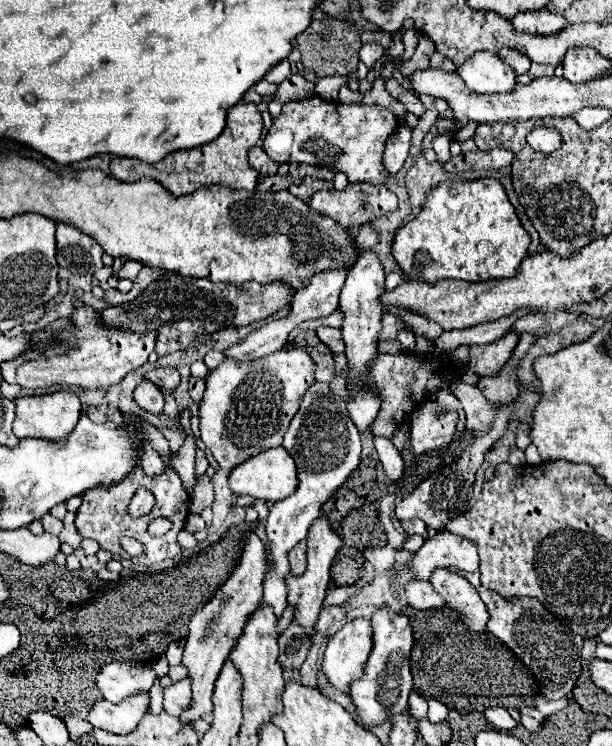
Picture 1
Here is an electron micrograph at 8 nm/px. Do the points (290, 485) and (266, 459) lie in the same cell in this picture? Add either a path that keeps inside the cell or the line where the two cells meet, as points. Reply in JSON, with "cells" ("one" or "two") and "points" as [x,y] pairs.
{"cells":"one","points":[[273,470]]}

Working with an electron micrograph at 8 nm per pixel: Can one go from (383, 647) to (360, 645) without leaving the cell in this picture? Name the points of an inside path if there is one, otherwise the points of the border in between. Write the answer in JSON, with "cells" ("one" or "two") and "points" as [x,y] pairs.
{"cells":"two","points":[[349,695],[352,683],[355,683],[358,679],[361,679],[363,677],[364,667],[366,661],[368,660],[370,651],[373,647],[370,621]]}

